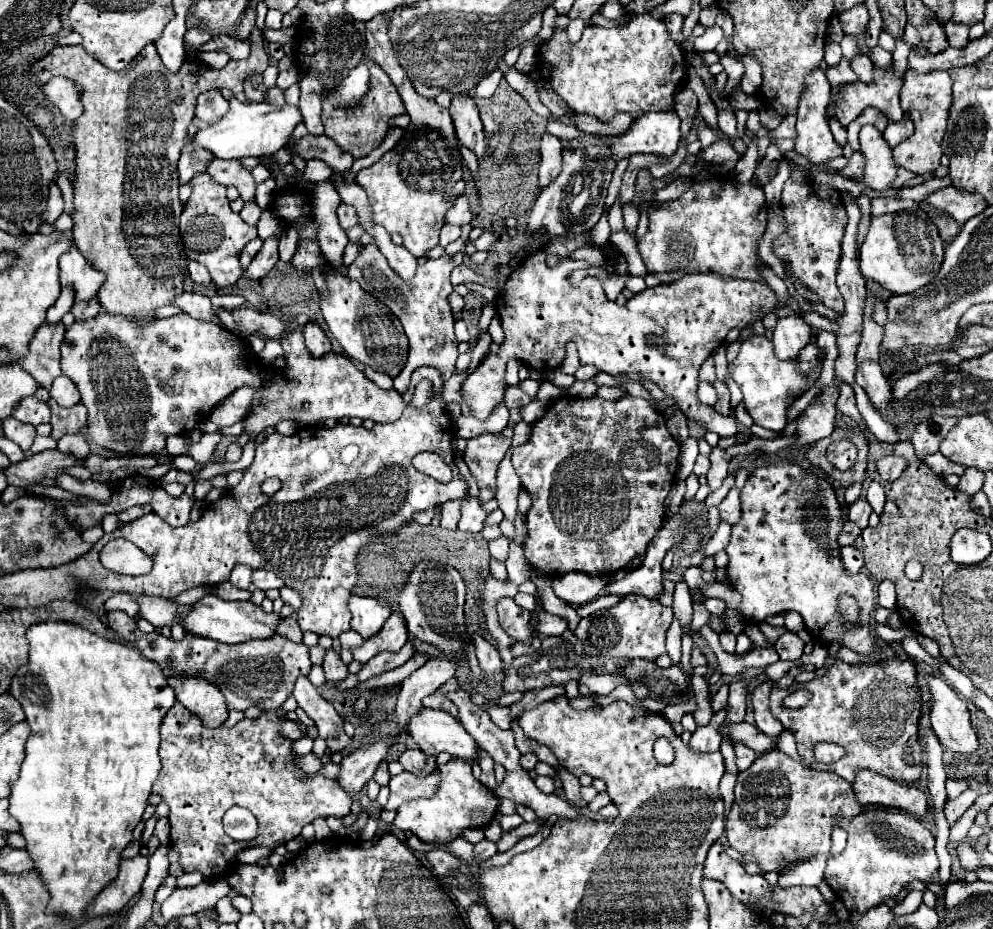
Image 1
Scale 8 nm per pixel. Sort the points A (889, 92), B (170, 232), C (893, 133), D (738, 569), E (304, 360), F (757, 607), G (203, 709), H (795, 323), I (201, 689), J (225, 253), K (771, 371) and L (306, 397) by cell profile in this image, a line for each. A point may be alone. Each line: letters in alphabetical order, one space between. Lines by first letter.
A
B
C
D F
E L
G I
H
J
K

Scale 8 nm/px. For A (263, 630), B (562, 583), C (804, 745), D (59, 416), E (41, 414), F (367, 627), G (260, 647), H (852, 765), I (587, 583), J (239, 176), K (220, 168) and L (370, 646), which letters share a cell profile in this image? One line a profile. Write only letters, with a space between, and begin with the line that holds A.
A
B I
C H
D
E
F
G
J K
L

